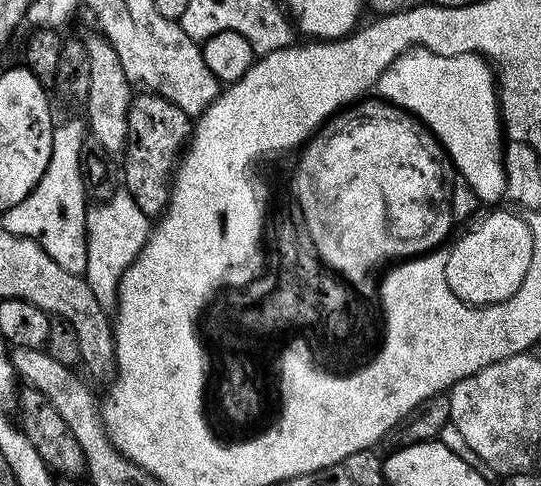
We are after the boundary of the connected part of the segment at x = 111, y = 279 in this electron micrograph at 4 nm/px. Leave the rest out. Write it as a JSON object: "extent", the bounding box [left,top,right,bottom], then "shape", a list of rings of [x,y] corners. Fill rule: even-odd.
{"extent":[83,190,150,310],"shape":[[[117,190],[108,200],[93,203],[86,214],[86,270],[83,278],[94,290],[98,306],[106,310],[116,307],[120,280],[144,249],[150,231],[150,218],[138,210],[138,202],[129,192]]]}

